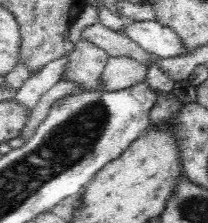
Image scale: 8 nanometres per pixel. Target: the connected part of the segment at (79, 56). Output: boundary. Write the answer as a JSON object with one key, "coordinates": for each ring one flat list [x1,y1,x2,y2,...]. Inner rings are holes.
{"coordinates":[[81,39,69,55,65,78,77,83,79,91,96,91,109,58,102,48]]}

